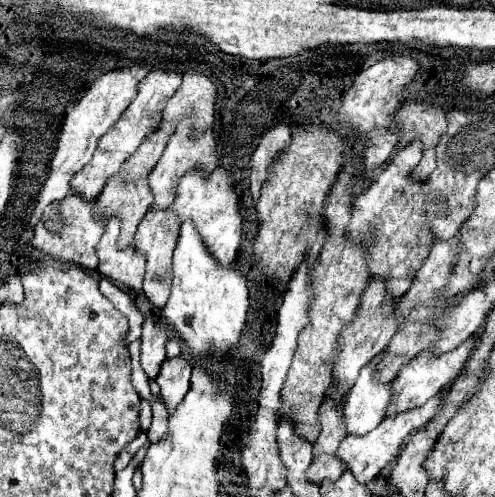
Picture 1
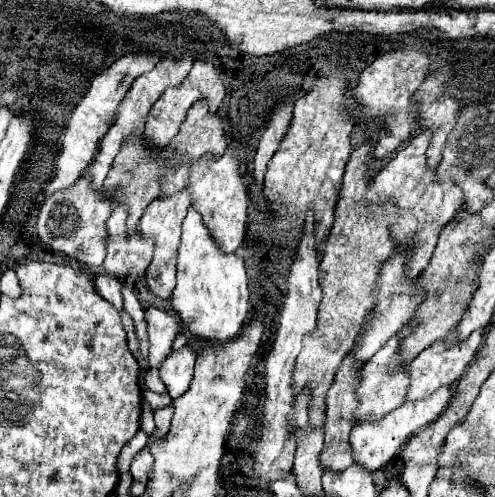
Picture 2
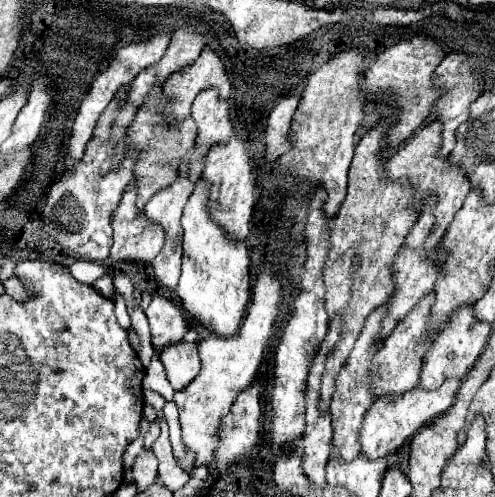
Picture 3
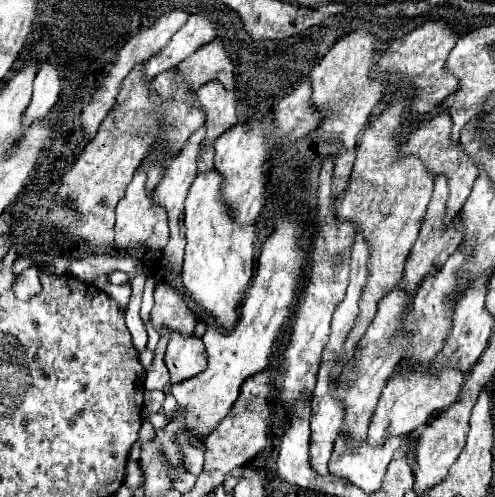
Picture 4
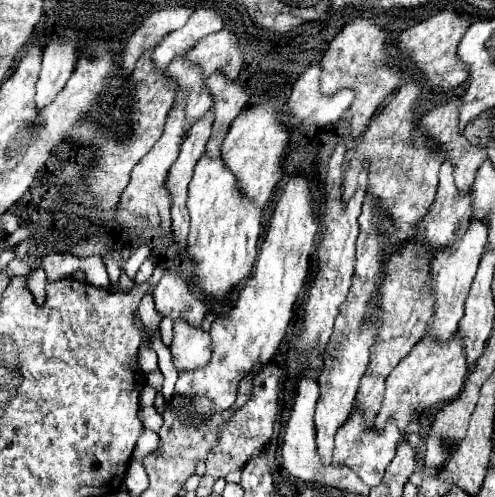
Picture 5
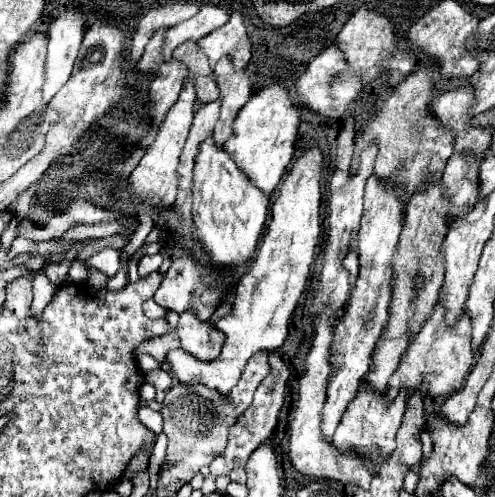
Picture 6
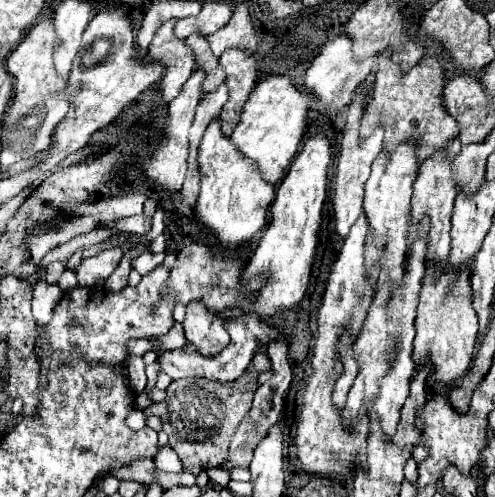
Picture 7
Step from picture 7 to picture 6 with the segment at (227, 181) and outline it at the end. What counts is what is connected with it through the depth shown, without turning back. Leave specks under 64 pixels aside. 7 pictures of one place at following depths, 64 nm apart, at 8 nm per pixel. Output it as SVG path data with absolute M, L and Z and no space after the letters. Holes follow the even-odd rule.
M210 134L204 144L200 144L200 152L196 156L192 220L196 224L194 238L200 240L202 248L210 254L212 266L240 268L254 258L254 250L268 216L268 202L270 196L250 182L228 150L218 146Z

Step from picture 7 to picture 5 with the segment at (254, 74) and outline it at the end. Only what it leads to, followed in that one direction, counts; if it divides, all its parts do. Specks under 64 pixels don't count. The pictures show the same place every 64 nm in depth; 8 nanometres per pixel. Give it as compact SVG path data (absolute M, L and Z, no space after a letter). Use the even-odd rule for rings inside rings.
M214 72L208 78L208 88L214 94L214 110L216 110L216 120L212 128L212 136L206 144L206 152L210 156L220 156L220 144L224 136L228 134L228 128L232 120L242 112L242 108L248 104L250 94L246 92L246 86L242 82L228 80L222 72Z

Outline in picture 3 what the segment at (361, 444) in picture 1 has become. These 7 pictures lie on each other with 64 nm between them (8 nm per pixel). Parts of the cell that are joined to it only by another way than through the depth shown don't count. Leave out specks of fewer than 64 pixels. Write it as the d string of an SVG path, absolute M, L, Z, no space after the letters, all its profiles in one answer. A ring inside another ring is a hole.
M448 378L436 390L414 386L412 390L406 390L400 396L380 396L380 400L376 400L368 410L368 416L364 418L364 428L360 430L362 454L366 454L368 458L380 458L400 448L416 430L426 426L430 420L434 420L454 404L458 388L460 388L460 380Z

